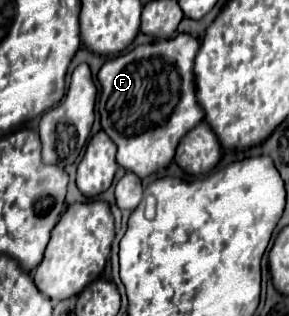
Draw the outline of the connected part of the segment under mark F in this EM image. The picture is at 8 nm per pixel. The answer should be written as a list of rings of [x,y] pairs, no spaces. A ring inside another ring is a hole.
[[[179,33],[173,39],[157,39],[147,45],[137,45],[133,51],[109,59],[99,69],[97,79],[101,83],[101,99],[99,99],[101,127],[117,145],[117,163],[127,171],[133,171],[141,179],[149,177],[161,167],[167,167],[173,161],[181,137],[203,121],[201,105],[195,99],[193,61],[197,51],[199,51],[199,41],[187,33]]]

